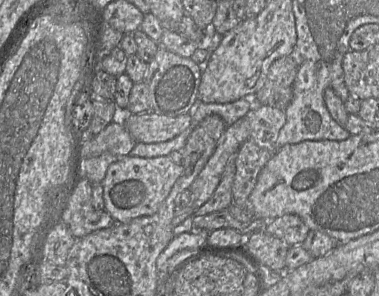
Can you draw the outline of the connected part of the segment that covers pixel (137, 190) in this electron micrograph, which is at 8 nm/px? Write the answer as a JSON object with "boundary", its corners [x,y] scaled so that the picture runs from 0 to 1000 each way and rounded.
{"boundary":[[[346,520],[296,551],[269,611],[277,709],[306,753],[340,753],[372,730],[406,723],[483,584],[483,561],[446,527],[380,534]]]}

